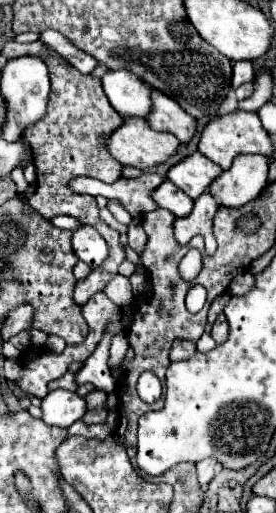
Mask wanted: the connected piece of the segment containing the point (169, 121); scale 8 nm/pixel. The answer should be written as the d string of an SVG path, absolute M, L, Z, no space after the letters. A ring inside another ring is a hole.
M151 90L151 102L153 110L149 112L149 118L145 118L149 126L153 130L167 130L175 134L181 142L189 142L195 134L195 118L189 116L177 102L173 102L173 98L157 90Z

